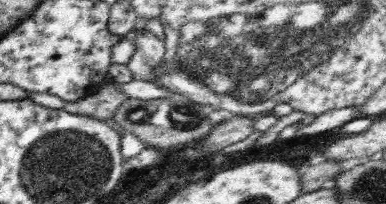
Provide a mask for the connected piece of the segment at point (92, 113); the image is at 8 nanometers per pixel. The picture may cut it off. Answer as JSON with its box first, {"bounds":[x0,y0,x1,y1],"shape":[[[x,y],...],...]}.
{"bounds":[63,83,125,122],"shape":[[[109,83],[81,100],[73,102],[65,101],[63,109],[65,109],[65,112],[73,113],[77,116],[87,116],[101,122],[106,122],[114,118],[117,108],[125,101],[124,94],[114,90],[112,83]]]}

